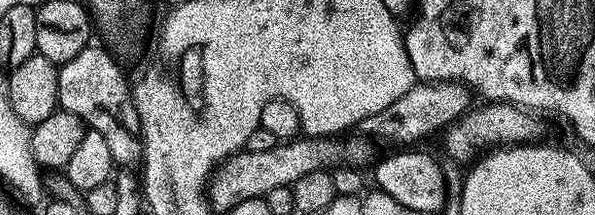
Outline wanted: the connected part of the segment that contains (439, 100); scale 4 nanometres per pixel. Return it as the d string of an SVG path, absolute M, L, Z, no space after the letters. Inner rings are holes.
M420 82L411 86L406 96L400 96L390 104L390 108L382 108L382 112L374 112L374 116L366 116L354 128L354 134L360 138L369 138L372 142L385 142L390 148L412 148L423 138L431 136L435 130L451 127L453 123L464 117L470 109L469 91L463 85L453 82Z

